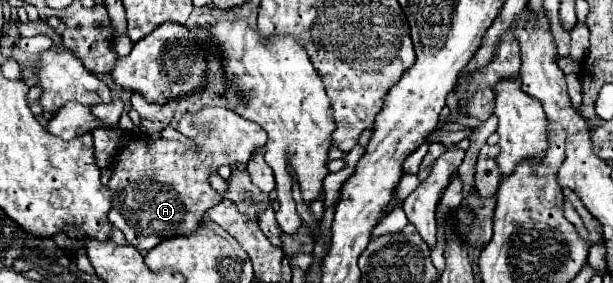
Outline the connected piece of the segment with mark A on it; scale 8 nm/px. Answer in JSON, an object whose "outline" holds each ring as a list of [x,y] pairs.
{"outline":[[[205,107],[195,115],[185,115],[179,123],[179,131],[191,137],[197,143],[197,149],[183,145],[181,141],[145,141],[135,147],[125,147],[115,155],[115,169],[109,181],[109,187],[115,189],[113,207],[109,211],[109,221],[123,231],[129,245],[137,251],[149,251],[159,245],[163,239],[191,233],[199,227],[199,221],[213,205],[221,203],[223,197],[209,185],[209,173],[217,171],[221,165],[235,167],[237,163],[247,163],[255,147],[263,147],[267,143],[267,133],[253,121],[239,117],[235,111],[225,107]]]}

